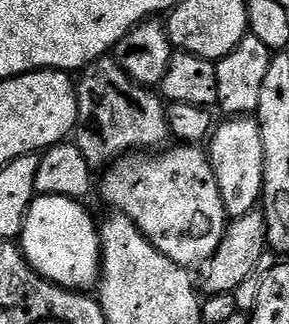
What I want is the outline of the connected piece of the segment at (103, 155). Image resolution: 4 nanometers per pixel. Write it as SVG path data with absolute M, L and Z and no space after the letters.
M103 58L86 65L77 77L76 91L76 143L92 166L109 166L118 157L139 150L161 149L171 139L163 97L153 87L128 78L117 60Z

